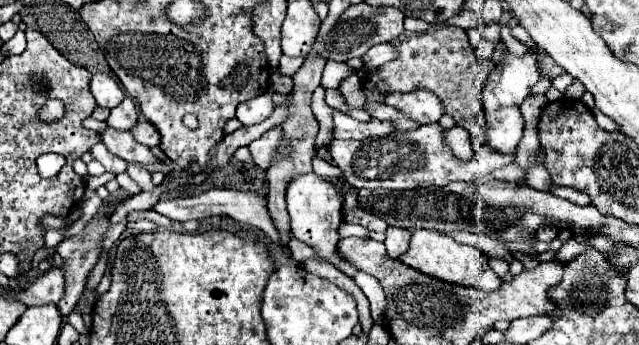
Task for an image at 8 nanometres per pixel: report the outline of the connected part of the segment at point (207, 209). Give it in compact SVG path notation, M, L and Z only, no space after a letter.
M214 188L214 190L206 190L198 196L192 196L192 198L166 198L166 200L160 200L158 204L154 204L152 208L154 212L158 214L164 214L168 216L172 222L186 222L186 220L202 220L202 218L208 218L208 216L230 216L232 220L240 222L240 224L250 224L250 226L256 226L260 230L264 230L268 234L268 238L272 242L278 244L280 236L278 236L278 230L276 226L272 224L272 218L268 214L268 208L266 208L266 198L260 196L260 194L254 194L254 192L240 192L240 190L226 190L226 188Z

